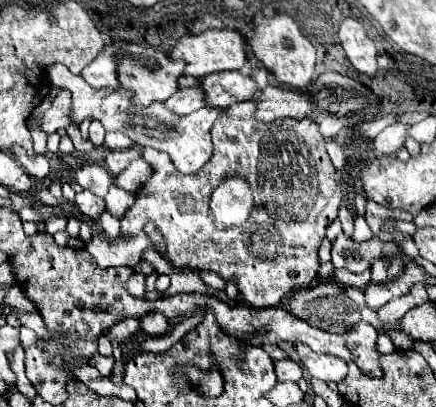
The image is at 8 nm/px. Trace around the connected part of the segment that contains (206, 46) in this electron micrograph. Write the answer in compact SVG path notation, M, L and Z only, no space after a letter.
M206 29L200 35L186 35L174 45L170 57L174 61L178 59L186 61L184 75L194 75L194 77L206 77L218 71L236 71L236 69L242 69L246 63L246 51L242 45L242 37L236 31L228 31L228 29L222 29L222 31Z

